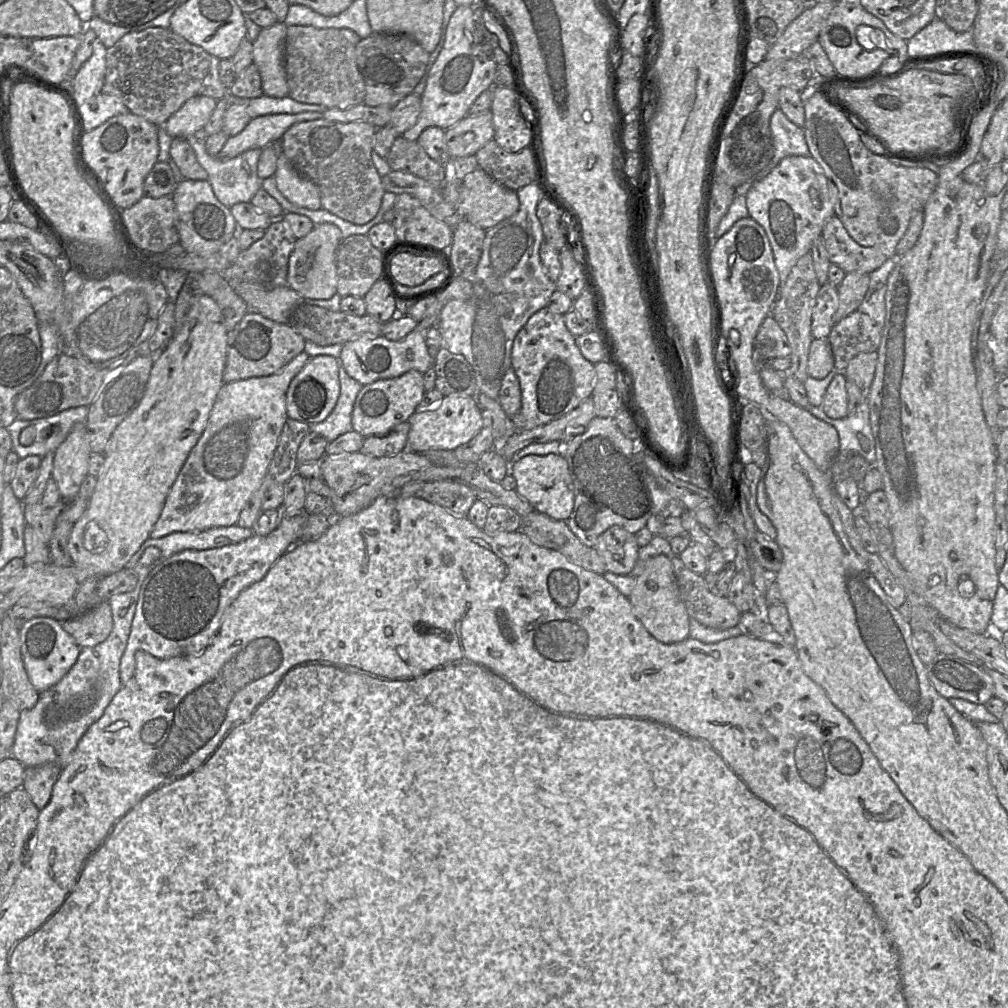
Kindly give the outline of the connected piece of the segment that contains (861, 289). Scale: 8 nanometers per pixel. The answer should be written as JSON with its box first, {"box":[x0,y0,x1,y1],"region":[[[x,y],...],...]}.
{"box":[833,273,869,325],"region":[[[846,273],[842,282],[837,286],[839,305],[833,315],[833,325],[858,309],[868,290],[869,282],[869,274]]]}

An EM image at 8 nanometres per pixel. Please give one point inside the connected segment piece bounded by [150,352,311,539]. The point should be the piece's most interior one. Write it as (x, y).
(227, 465)

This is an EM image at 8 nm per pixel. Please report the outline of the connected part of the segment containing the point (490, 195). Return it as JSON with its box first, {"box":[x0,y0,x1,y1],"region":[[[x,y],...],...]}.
{"box":[456,167,518,230],"region":[[[480,167],[468,173],[460,182],[459,210],[456,213],[461,213],[477,227],[487,230],[512,216],[518,209],[517,192],[498,183]]]}

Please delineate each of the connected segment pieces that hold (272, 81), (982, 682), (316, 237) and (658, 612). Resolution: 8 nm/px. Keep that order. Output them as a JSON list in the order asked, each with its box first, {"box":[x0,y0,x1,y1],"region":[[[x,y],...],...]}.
[{"box":[253,22,288,98],"region":[[[276,22],[262,28],[253,45],[253,63],[257,66],[264,95],[275,98],[288,96],[285,70],[285,39],[287,25]]]},{"box":[925,653,994,705],"region":[[[939,653],[925,667],[933,687],[947,700],[961,698],[984,705],[994,697],[993,681],[980,665]]]},{"box":[287,224,342,299],"region":[[[315,224],[305,237],[295,242],[288,263],[287,286],[305,299],[332,298],[337,293],[336,251],[342,241],[342,232],[336,225]]]},{"box":[628,554,690,643],"region":[[[660,554],[648,559],[628,599],[636,618],[658,641],[674,643],[689,637],[690,616],[680,597],[671,560],[666,555]]]}]

